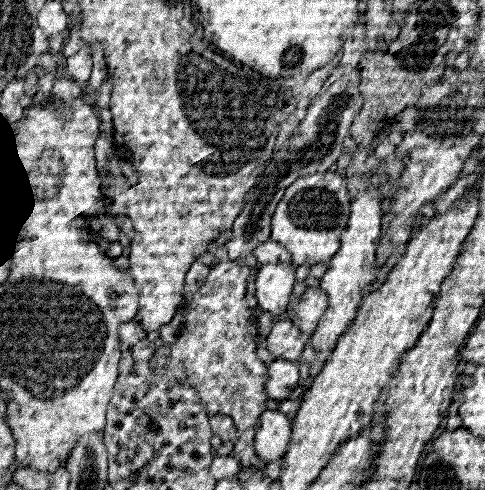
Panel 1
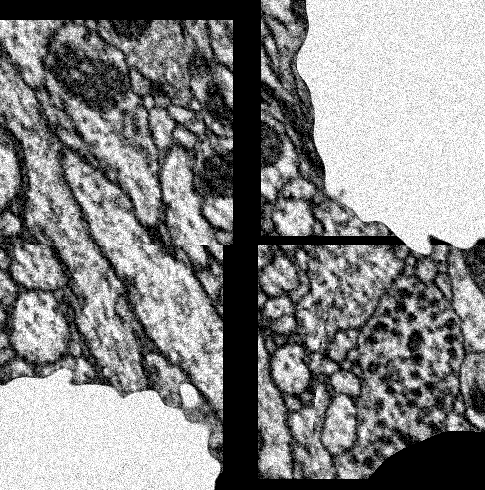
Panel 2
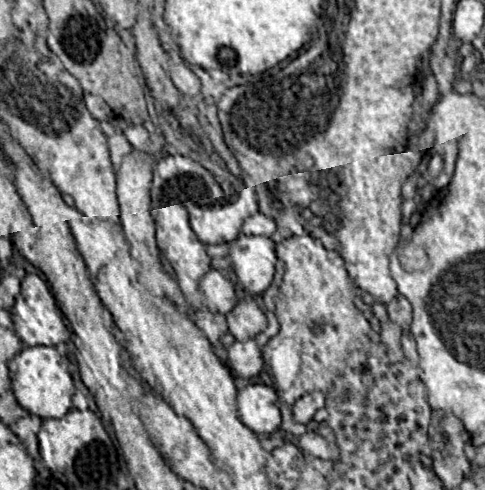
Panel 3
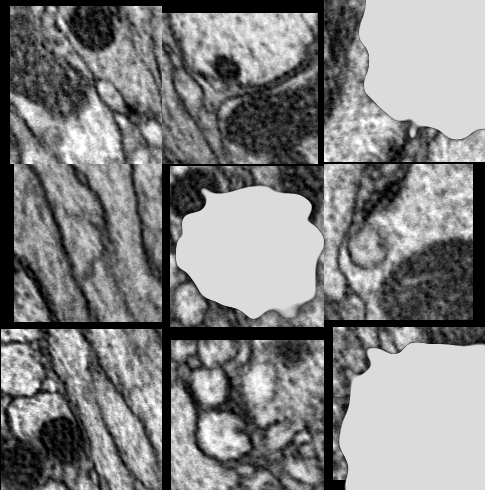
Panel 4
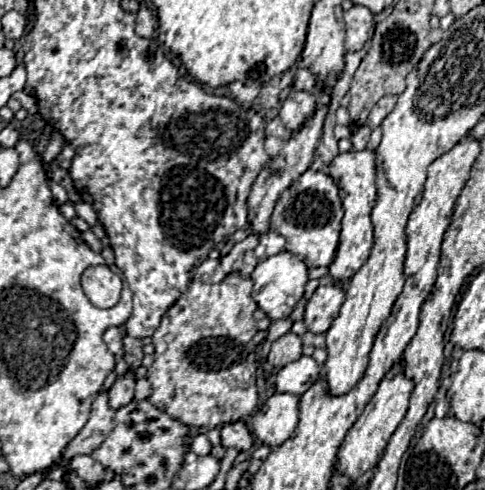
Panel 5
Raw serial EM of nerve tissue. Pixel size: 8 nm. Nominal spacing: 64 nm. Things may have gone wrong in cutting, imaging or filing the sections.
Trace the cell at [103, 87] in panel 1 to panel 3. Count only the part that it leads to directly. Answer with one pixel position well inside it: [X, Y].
[417, 125]

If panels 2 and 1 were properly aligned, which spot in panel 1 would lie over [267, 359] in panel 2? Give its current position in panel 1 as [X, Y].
[296, 425]

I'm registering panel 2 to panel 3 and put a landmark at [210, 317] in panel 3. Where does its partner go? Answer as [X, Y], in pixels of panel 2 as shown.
[207, 268]

